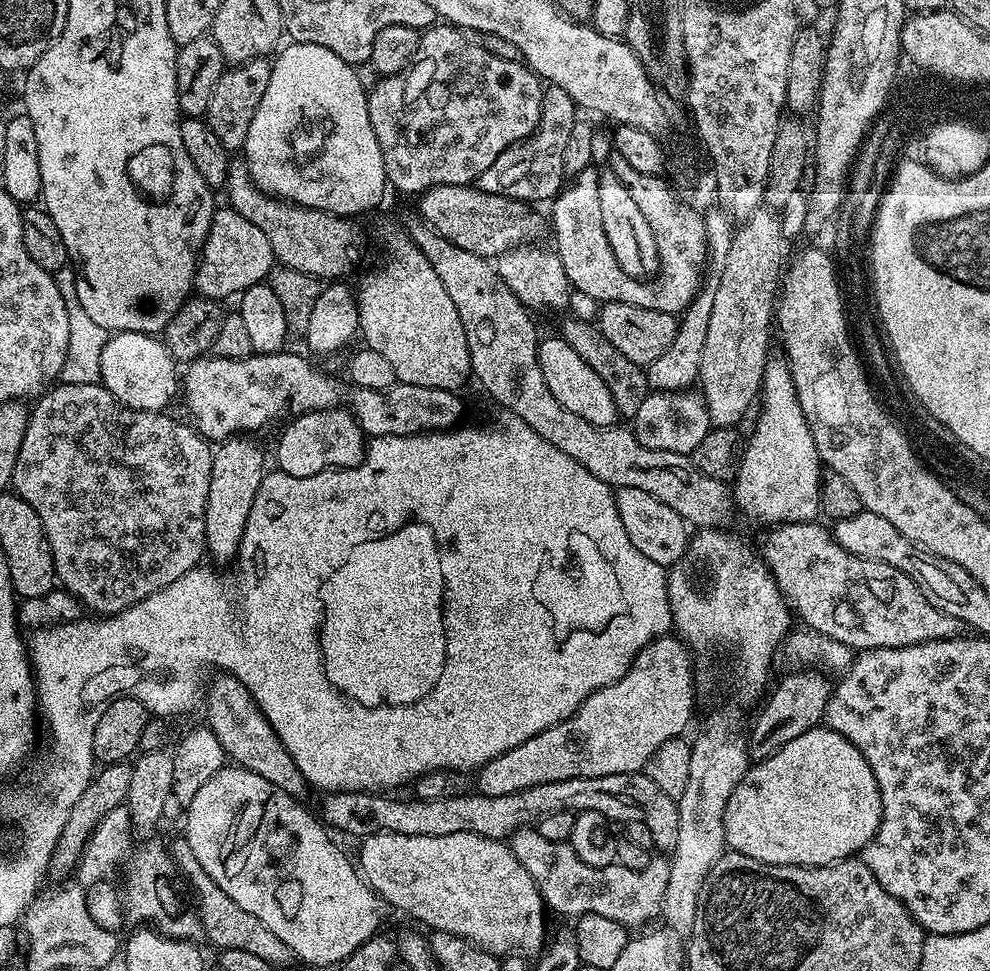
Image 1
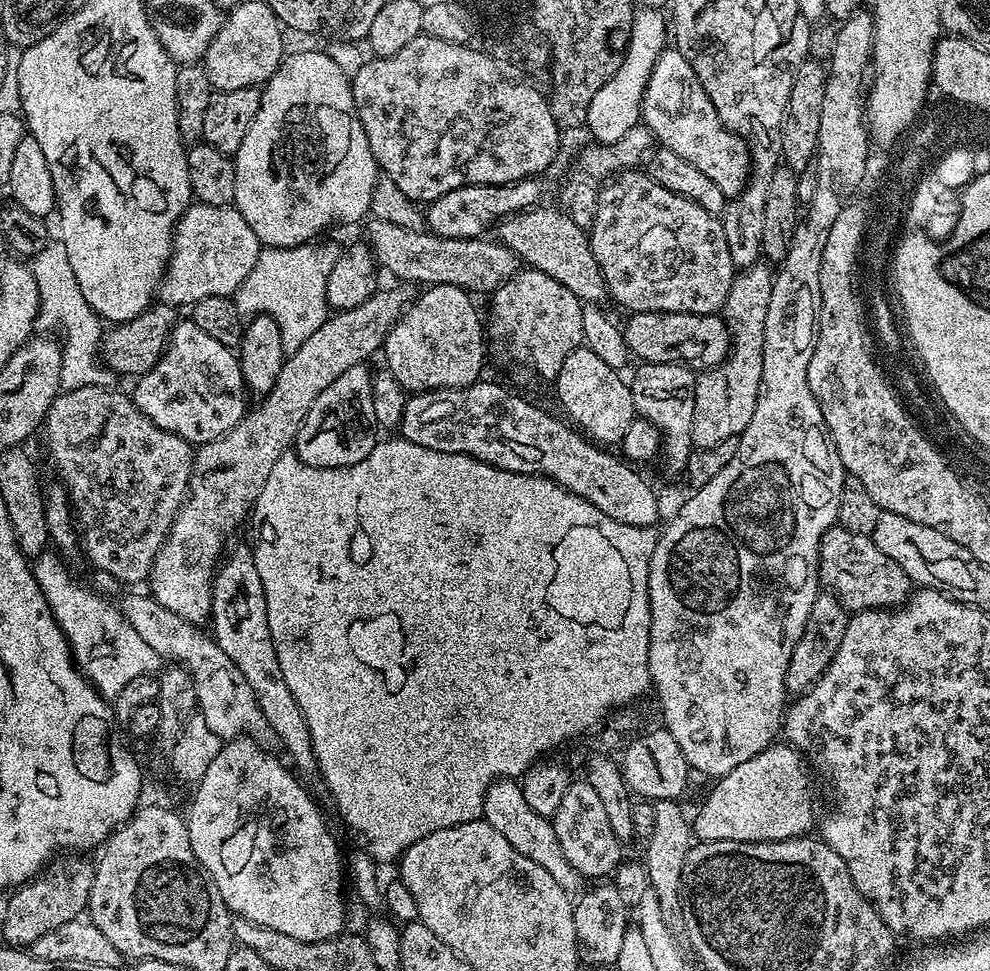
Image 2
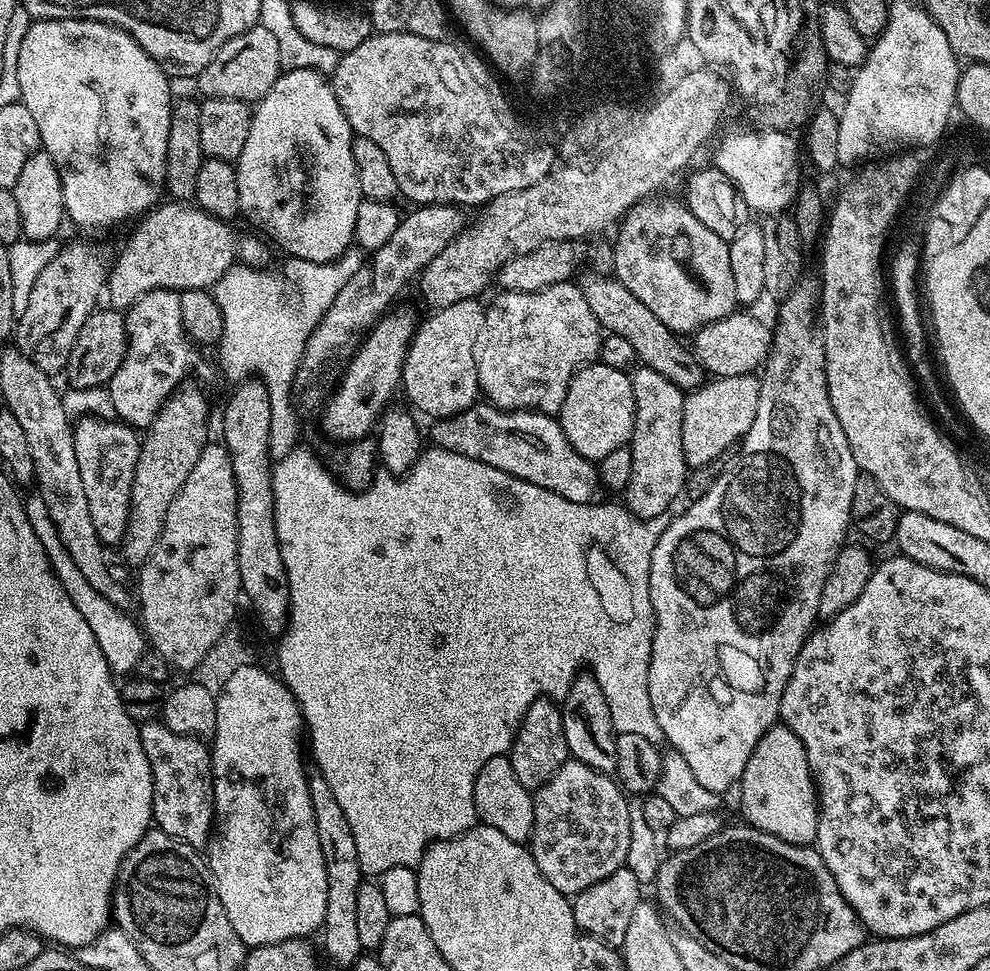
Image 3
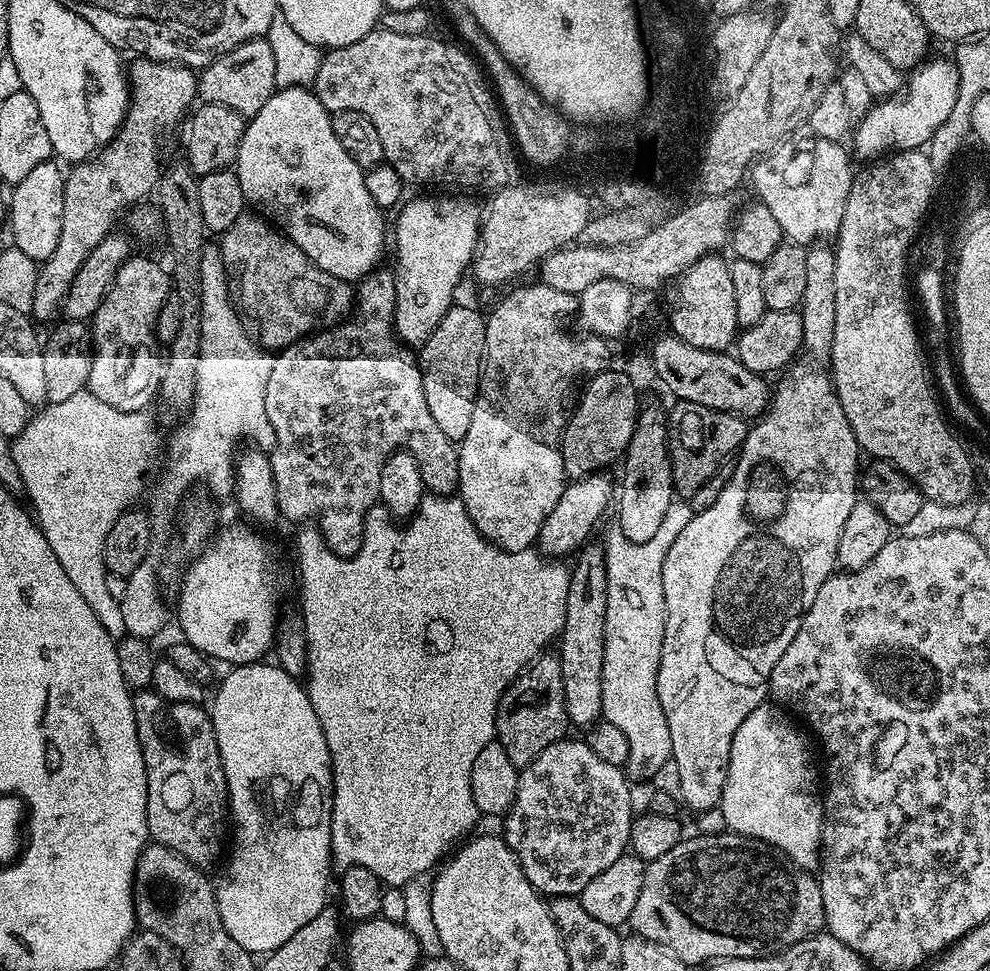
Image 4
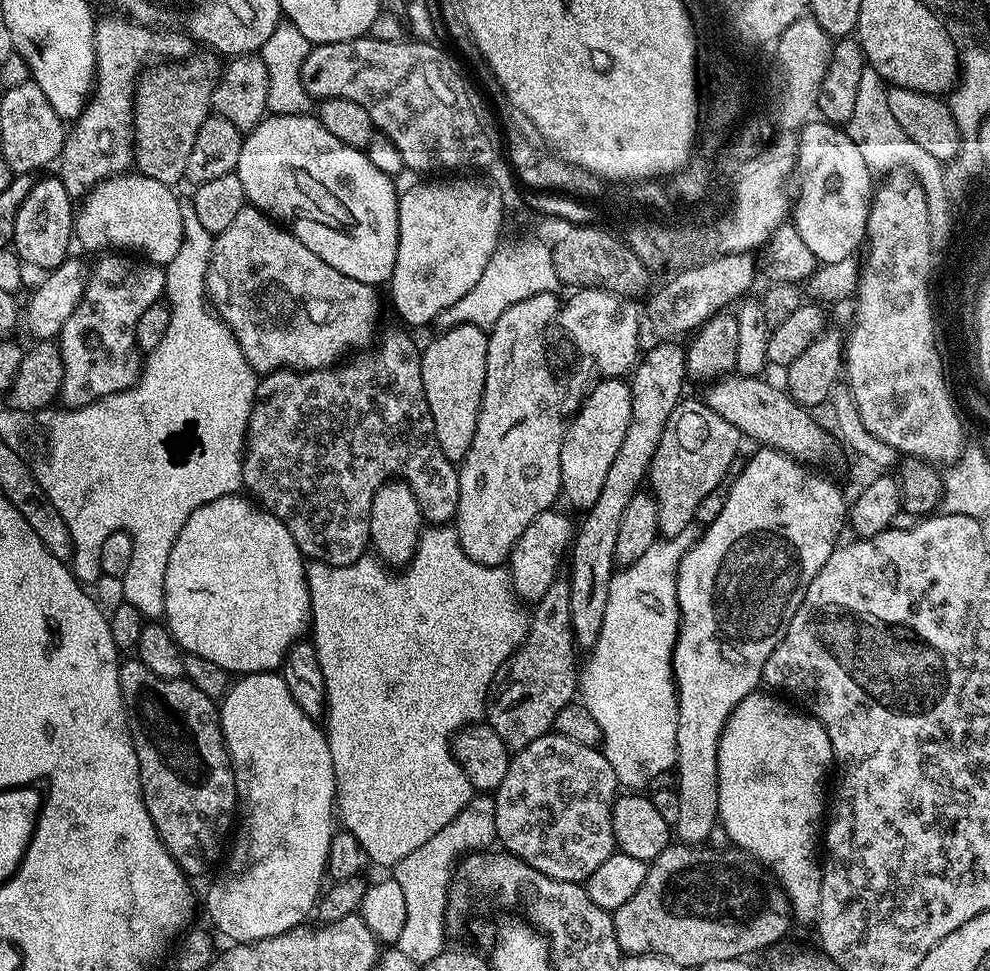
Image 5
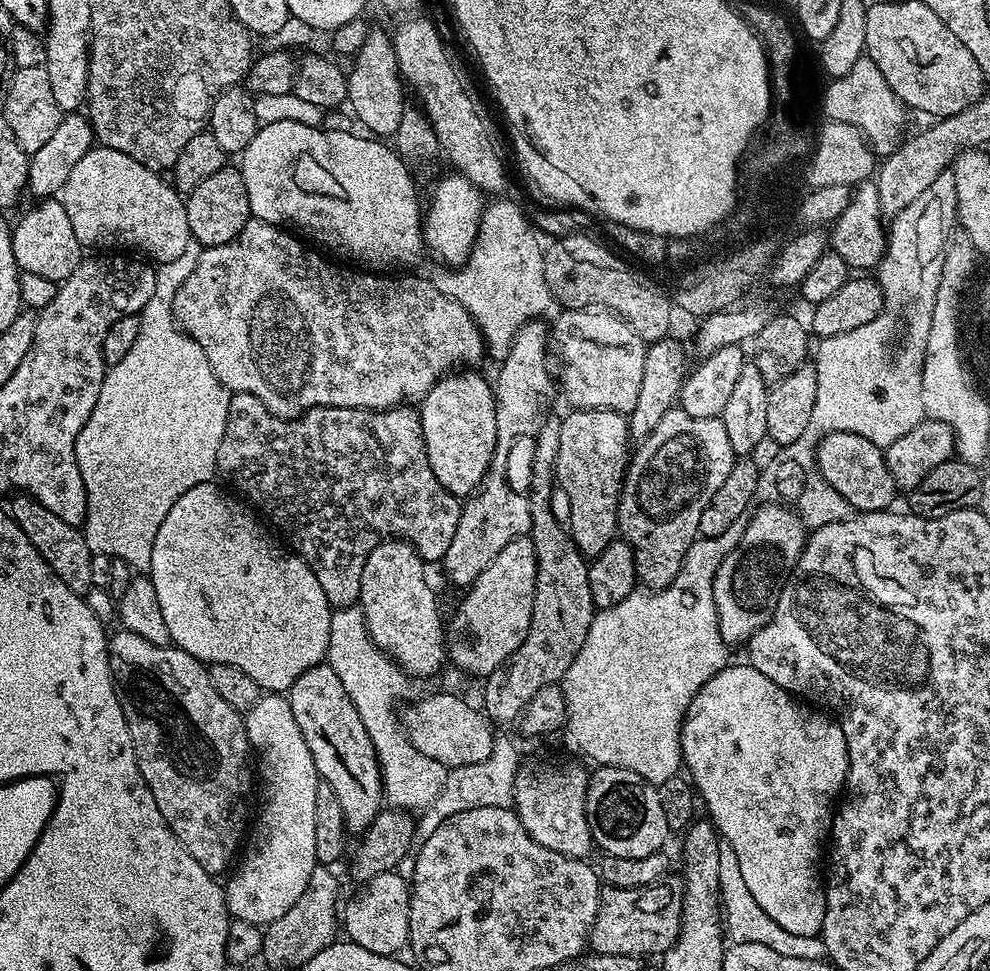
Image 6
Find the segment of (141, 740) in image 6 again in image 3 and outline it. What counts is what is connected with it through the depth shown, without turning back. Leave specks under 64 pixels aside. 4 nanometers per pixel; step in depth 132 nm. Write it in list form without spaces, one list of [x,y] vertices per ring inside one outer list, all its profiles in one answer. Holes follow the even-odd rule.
[[[159,719],[140,724],[142,750],[146,750],[146,762],[150,762],[152,775],[152,818],[159,831],[170,834],[192,848],[203,849],[214,835],[216,803],[212,789],[212,754],[209,745],[199,736],[183,736],[170,730]]]

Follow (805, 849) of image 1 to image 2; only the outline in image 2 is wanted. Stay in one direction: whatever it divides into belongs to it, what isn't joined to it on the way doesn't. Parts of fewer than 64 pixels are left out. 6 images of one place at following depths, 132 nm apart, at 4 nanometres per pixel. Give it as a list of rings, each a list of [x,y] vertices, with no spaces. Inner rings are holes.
[[[776,742],[754,754],[754,758],[713,783],[716,785],[697,810],[696,820],[694,816],[691,821],[695,839],[770,842],[809,835],[816,820],[816,796],[808,772],[805,757],[787,743]]]

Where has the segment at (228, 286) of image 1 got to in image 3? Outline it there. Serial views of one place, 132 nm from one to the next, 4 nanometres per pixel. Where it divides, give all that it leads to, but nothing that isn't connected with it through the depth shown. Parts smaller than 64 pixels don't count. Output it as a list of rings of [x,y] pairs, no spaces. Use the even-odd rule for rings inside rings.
[[[167,202],[153,207],[139,217],[136,229],[128,236],[128,241],[120,248],[116,261],[110,264],[106,272],[106,300],[117,310],[127,310],[142,294],[159,288],[170,288],[182,293],[191,288],[211,289],[220,281],[222,274],[237,263],[237,233],[232,233],[233,225],[226,220],[204,212],[188,202]]]

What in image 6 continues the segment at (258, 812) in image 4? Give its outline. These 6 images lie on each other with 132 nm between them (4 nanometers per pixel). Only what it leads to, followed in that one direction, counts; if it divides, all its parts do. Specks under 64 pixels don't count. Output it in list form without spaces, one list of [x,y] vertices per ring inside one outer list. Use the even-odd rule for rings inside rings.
[[[280,694],[261,695],[249,712],[244,716],[244,729],[248,735],[251,751],[260,759],[258,780],[264,783],[264,801],[260,804],[260,813],[255,813],[256,829],[251,829],[250,839],[235,865],[236,873],[232,881],[226,884],[224,900],[228,903],[228,914],[231,919],[250,922],[257,926],[267,926],[281,918],[286,910],[302,896],[307,888],[311,872],[317,866],[314,854],[314,797],[320,776],[314,766],[314,758],[310,754],[310,746],[306,746],[306,738],[302,738],[302,730],[298,730],[298,722],[294,722],[294,710],[290,710],[287,699]]]

